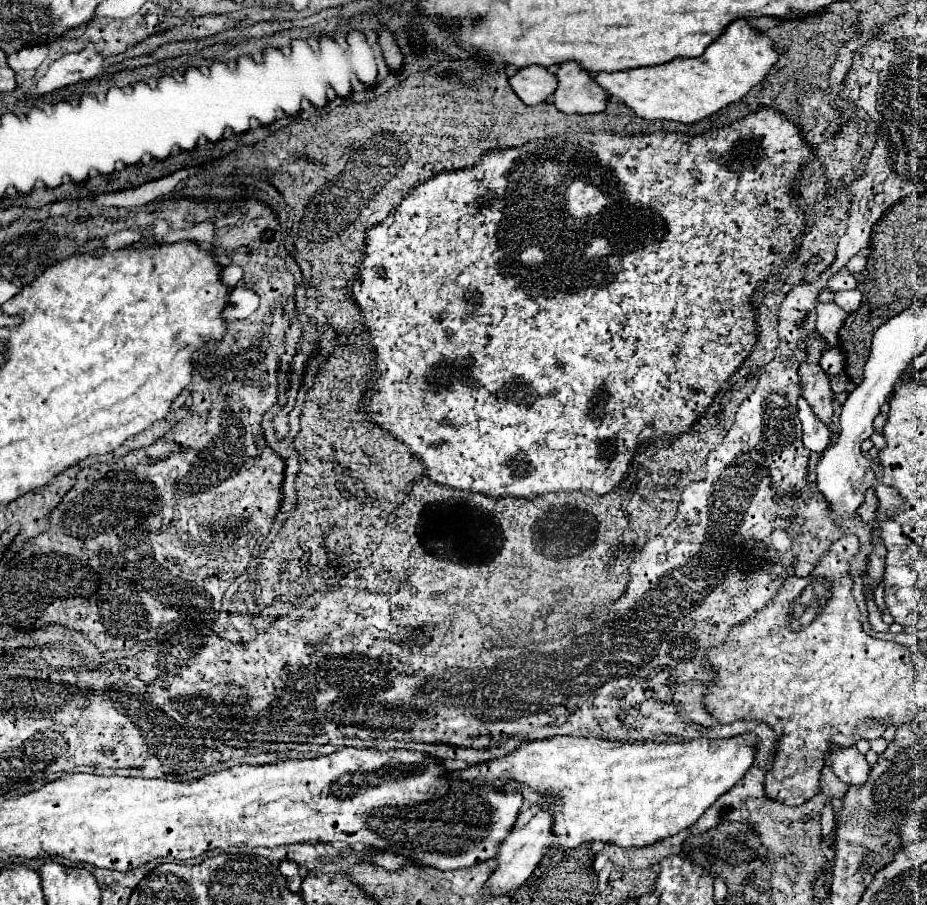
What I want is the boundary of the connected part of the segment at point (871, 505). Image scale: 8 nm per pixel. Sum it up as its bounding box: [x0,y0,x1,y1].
[857,488,879,532]

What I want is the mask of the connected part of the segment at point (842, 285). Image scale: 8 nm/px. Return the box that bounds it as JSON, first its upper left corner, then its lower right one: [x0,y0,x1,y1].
[827,270,855,292]

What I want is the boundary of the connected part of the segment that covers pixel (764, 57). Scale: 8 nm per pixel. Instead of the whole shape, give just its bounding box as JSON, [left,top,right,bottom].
[597,20,779,122]

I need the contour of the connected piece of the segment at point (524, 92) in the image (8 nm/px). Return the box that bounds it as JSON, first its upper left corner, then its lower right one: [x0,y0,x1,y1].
[509,66,557,104]

